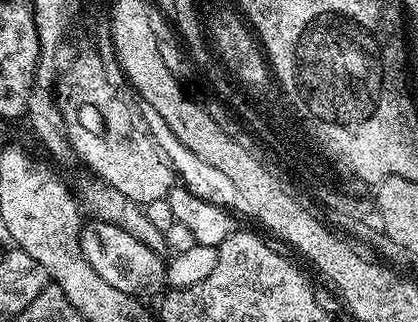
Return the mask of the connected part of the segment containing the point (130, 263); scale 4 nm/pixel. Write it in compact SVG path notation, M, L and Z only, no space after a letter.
M94 220L92 224L86 224L81 230L81 252L89 260L91 267L95 267L97 274L111 283L111 287L119 287L119 291L138 299L145 299L145 296L157 292L160 294L164 290L167 265L160 254L135 239L135 235L127 235L123 227L98 220Z

